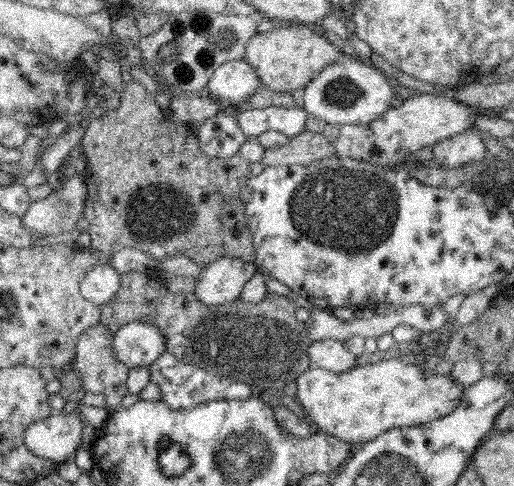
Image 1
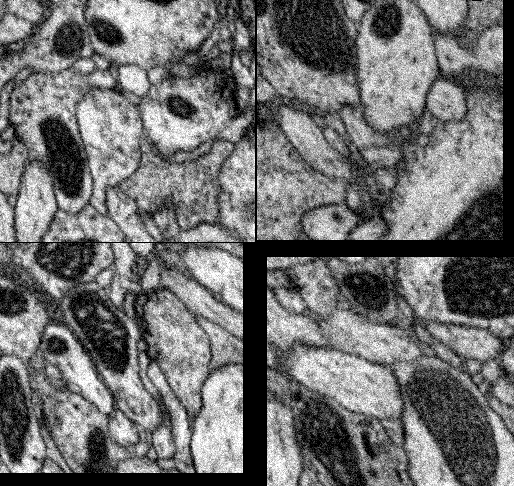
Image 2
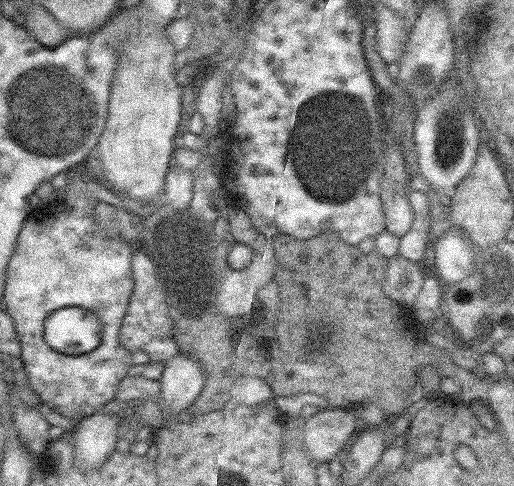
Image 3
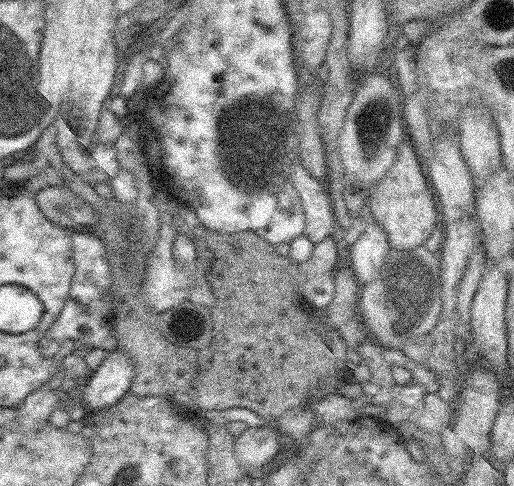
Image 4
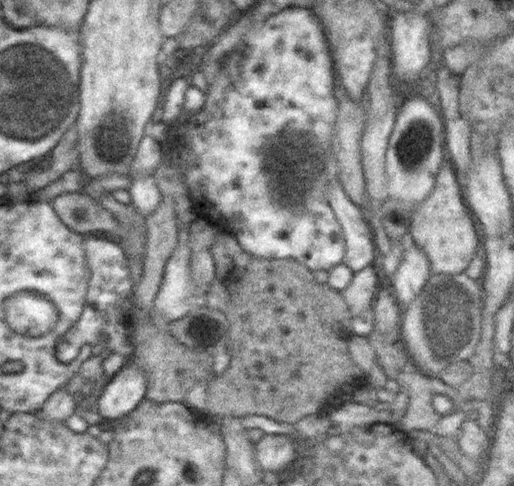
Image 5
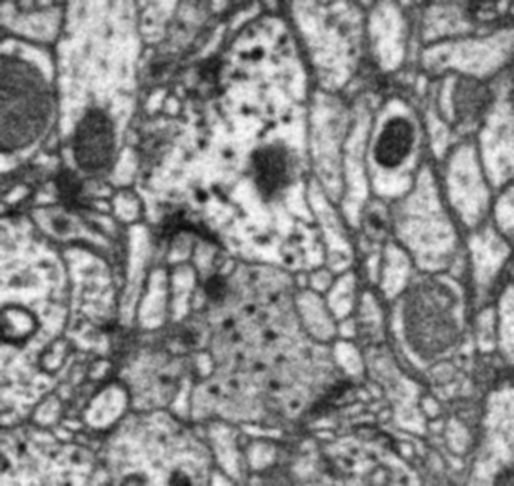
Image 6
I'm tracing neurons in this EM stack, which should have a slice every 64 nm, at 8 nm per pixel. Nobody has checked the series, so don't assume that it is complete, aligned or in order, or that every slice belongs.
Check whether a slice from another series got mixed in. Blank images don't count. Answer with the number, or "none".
2

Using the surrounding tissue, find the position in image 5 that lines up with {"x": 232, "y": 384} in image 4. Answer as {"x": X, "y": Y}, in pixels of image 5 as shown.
{"x": 249, "y": 391}

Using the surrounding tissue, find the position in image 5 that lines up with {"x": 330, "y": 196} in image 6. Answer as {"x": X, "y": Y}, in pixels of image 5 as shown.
{"x": 349, "y": 192}

